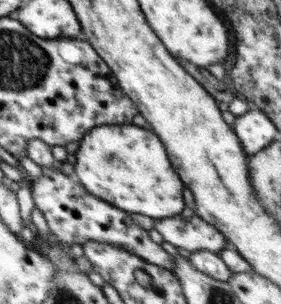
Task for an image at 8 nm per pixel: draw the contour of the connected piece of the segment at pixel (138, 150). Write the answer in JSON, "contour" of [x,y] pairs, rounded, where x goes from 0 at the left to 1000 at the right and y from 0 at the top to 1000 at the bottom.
{"contour":[[[473,405],[335,418],[288,454],[267,513],[263,576],[292,615],[399,678],[534,717],[598,717],[655,691],[655,605],[619,566],[569,454],[512,418]]]}

